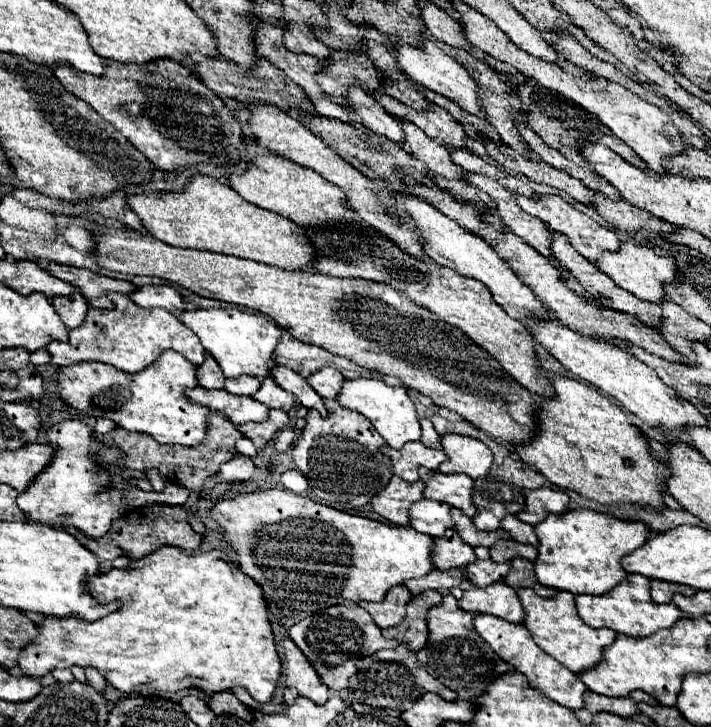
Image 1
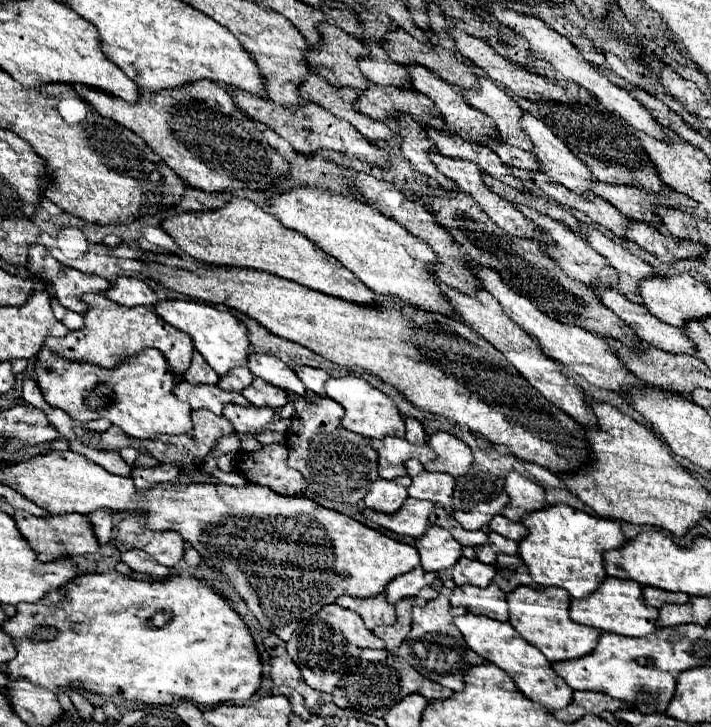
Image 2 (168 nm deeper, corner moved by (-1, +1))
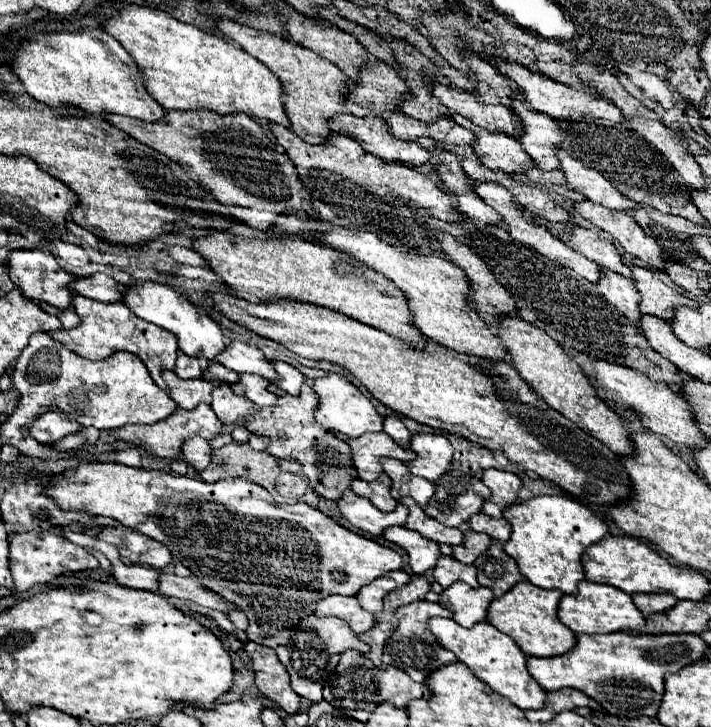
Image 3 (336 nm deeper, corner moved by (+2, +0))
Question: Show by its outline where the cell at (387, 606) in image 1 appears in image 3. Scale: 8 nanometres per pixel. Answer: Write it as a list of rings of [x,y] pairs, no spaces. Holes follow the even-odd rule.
[[[328,595],[326,599],[318,601],[316,613],[318,617],[340,617],[344,621],[348,621],[348,625],[352,627],[352,631],[362,633],[368,631],[376,625],[376,615],[366,611],[358,597],[344,597],[344,595]]]

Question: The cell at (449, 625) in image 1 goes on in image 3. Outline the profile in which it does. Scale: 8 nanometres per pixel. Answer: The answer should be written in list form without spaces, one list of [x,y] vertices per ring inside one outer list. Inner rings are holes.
[[[414,601],[410,605],[404,605],[396,611],[398,617],[398,627],[392,633],[392,637],[388,639],[388,643],[384,645],[384,657],[382,661],[386,665],[396,665],[398,669],[404,669],[414,681],[424,683],[428,679],[428,675],[448,663],[456,661],[456,655],[450,653],[448,649],[444,649],[438,639],[430,633],[428,629],[428,621],[434,615],[442,615],[442,617],[450,617],[452,613],[448,609],[444,609],[440,603],[430,603],[430,601]]]

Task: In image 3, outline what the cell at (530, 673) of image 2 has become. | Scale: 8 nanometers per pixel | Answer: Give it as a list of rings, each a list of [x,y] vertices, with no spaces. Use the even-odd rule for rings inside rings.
[[[432,617],[432,621],[428,621],[428,627],[432,629],[432,633],[436,633],[436,639],[440,641],[440,645],[456,653],[456,657],[462,663],[466,663],[470,669],[474,669],[476,677],[486,681],[486,685],[490,685],[492,691],[508,697],[520,709],[542,709],[544,707],[546,691],[528,673],[528,665],[526,665],[528,655],[506,633],[498,631],[490,623],[476,623],[474,627],[466,629],[446,617]]]

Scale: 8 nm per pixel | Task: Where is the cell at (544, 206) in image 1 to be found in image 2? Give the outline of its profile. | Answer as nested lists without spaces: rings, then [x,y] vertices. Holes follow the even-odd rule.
[[[583,224],[583,226],[585,226],[583,230],[587,230],[585,232],[587,242],[615,266],[617,276],[619,276],[619,286],[617,286],[619,292],[627,300],[643,304],[643,298],[639,294],[639,282],[645,280],[645,278],[651,278],[659,272],[655,272],[645,260],[629,254],[625,248],[621,248],[621,244],[617,244],[609,236],[601,234],[593,226],[589,226],[589,224]]]

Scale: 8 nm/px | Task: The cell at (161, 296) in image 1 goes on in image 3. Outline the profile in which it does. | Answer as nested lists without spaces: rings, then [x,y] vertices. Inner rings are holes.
[[[94,273],[90,277],[82,277],[74,281],[72,291],[102,303],[116,303],[116,301],[122,301],[124,297],[124,287],[104,273]]]

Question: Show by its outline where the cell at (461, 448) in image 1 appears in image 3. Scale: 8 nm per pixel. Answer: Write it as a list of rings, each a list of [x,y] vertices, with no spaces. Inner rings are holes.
[[[442,433],[414,435],[410,439],[410,447],[418,453],[418,459],[406,463],[408,469],[428,481],[440,479],[452,465],[454,447]]]

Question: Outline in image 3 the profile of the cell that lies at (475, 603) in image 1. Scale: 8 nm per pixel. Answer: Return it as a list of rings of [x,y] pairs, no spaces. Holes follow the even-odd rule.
[[[456,581],[454,585],[450,585],[448,589],[444,589],[444,593],[440,595],[440,605],[444,605],[446,609],[454,611],[454,621],[464,625],[464,627],[472,627],[478,621],[486,621],[488,619],[488,607],[494,599],[492,589],[488,587],[470,587],[464,581]]]

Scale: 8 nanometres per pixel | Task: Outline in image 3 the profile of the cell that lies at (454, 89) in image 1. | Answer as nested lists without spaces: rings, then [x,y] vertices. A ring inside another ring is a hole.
[[[512,99],[510,111],[522,121],[522,135],[518,135],[516,141],[532,157],[536,167],[542,171],[560,169],[554,147],[560,145],[564,139],[556,121],[546,113],[526,109],[520,99]]]

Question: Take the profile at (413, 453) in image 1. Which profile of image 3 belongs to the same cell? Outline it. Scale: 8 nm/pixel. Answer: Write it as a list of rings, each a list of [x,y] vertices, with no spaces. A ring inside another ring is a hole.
[[[366,433],[364,437],[358,439],[348,439],[344,441],[352,447],[352,457],[354,465],[358,469],[358,477],[364,481],[376,481],[382,475],[382,457],[394,457],[404,463],[414,461],[416,453],[412,449],[400,447],[390,435],[386,433]]]

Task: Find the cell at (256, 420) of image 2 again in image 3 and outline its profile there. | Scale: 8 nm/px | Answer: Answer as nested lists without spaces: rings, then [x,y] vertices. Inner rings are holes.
[[[220,385],[218,389],[212,391],[212,405],[210,407],[224,425],[240,423],[256,411],[256,405],[252,405],[252,401],[236,395],[230,387],[224,387],[224,385]]]

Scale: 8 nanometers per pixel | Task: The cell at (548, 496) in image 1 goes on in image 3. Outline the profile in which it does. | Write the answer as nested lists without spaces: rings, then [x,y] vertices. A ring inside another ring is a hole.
[[[486,469],[482,473],[484,485],[492,489],[492,497],[488,497],[488,505],[484,505],[484,513],[500,519],[504,509],[518,501],[518,491],[522,487],[522,479],[516,473],[500,471],[500,469]]]

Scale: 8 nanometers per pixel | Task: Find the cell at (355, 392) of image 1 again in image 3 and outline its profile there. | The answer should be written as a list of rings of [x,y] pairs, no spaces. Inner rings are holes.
[[[330,373],[322,379],[316,379],[312,383],[312,389],[320,397],[320,405],[316,411],[316,421],[332,431],[340,431],[346,437],[362,437],[368,431],[382,431],[384,429],[384,417],[376,411],[372,401],[362,395],[362,391],[344,375]]]

